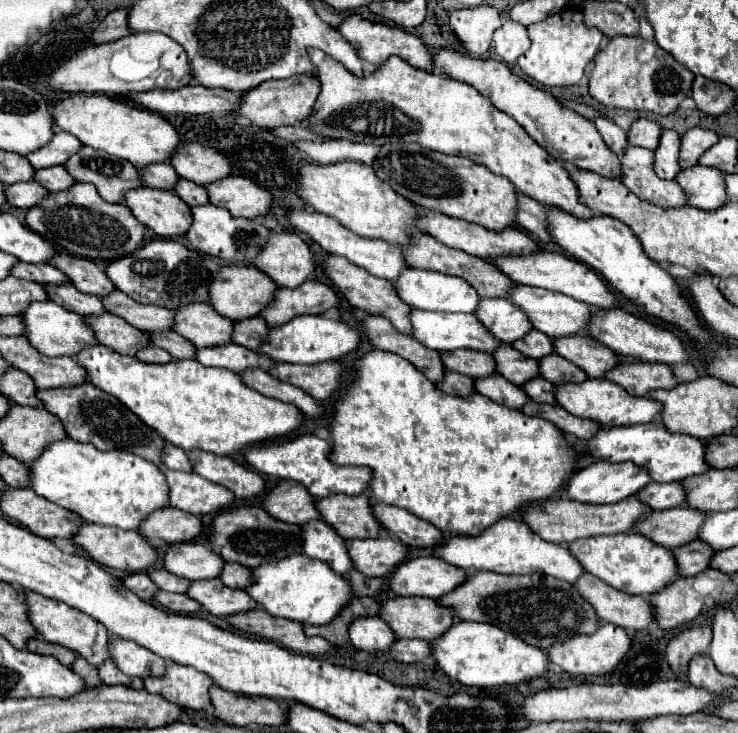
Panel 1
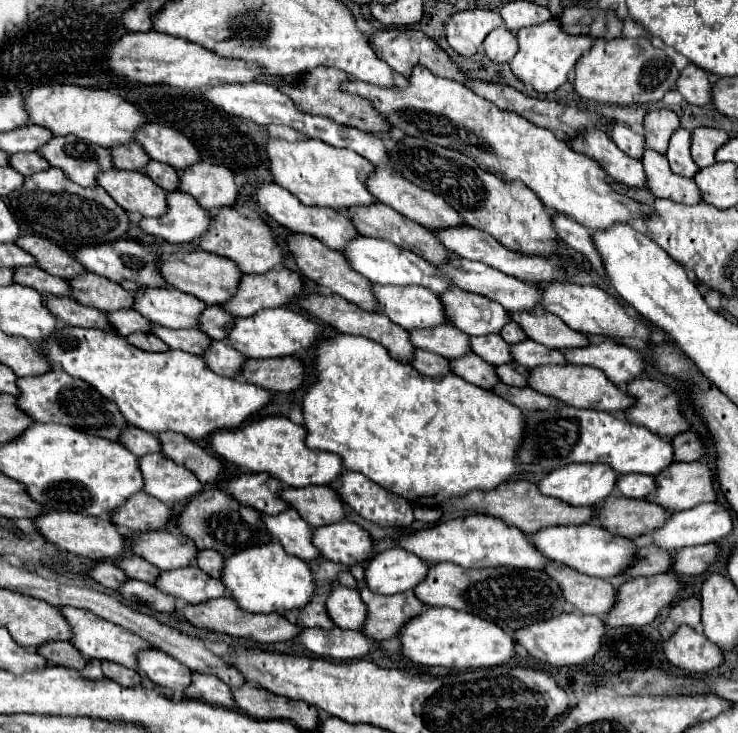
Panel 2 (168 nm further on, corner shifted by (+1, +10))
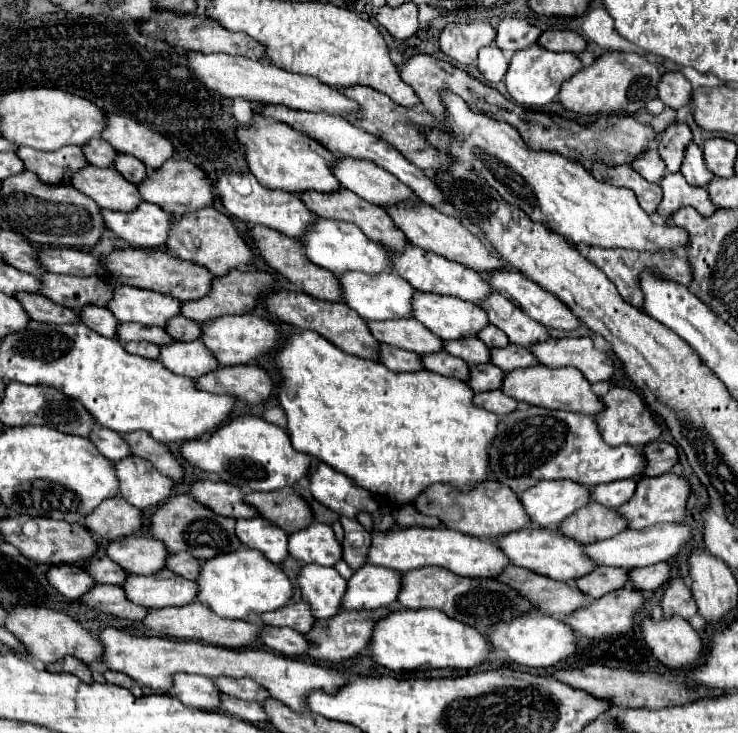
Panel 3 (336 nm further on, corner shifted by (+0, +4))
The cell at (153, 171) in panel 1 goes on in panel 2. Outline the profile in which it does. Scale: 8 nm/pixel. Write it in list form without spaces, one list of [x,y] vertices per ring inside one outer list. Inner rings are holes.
[[[137,143],[111,147],[111,151],[113,151],[113,163],[117,165],[117,169],[145,171],[145,165],[151,161],[151,157],[145,153],[145,149],[141,149],[141,145],[137,145]]]

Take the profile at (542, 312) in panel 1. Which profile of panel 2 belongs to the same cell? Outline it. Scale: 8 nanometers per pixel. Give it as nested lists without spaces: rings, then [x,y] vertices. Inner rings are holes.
[[[457,259],[457,261],[451,261],[447,265],[439,265],[439,269],[457,287],[473,291],[473,293],[481,293],[485,297],[491,297],[493,301],[501,303],[507,311],[533,311],[533,309],[541,307],[541,291],[543,291],[541,285],[527,283],[527,281],[521,281],[517,277],[509,277],[509,275],[505,275],[505,273],[485,265],[485,263],[477,263],[477,261],[469,261],[469,259]]]

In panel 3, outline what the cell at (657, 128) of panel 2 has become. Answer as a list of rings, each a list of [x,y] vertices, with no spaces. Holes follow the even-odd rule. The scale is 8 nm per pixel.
[[[670,125],[660,141],[658,141],[658,153],[662,157],[662,161],[666,163],[668,171],[680,171],[682,159],[684,159],[684,151],[686,147],[692,143],[692,131],[688,125]]]

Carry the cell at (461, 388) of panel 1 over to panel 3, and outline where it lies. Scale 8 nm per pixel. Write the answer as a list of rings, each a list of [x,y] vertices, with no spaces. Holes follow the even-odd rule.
[[[380,343],[380,361],[392,371],[420,371],[420,355]]]

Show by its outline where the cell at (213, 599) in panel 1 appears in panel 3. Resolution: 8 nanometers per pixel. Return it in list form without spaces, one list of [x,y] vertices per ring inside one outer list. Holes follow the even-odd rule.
[[[168,569],[154,575],[128,575],[122,583],[126,599],[146,609],[180,607],[196,599],[194,581],[186,581]]]

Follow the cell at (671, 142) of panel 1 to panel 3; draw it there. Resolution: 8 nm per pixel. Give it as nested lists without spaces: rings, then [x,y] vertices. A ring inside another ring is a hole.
[[[692,143],[686,149],[686,157],[684,157],[680,171],[686,177],[686,181],[694,187],[706,187],[714,177],[714,173],[708,171],[708,167],[704,165],[704,155],[696,143]]]

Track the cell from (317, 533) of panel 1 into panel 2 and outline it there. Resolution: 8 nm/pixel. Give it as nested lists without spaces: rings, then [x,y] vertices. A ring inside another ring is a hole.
[[[289,509],[279,515],[263,515],[267,531],[279,539],[283,549],[291,555],[301,557],[303,561],[323,559],[317,549],[313,549],[313,527],[295,511]]]

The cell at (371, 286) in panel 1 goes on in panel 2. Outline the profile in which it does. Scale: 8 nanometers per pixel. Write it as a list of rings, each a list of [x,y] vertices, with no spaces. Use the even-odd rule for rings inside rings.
[[[299,233],[289,237],[287,245],[289,245],[291,253],[295,255],[295,261],[305,277],[313,279],[317,285],[333,289],[337,295],[341,295],[347,301],[353,301],[355,305],[359,305],[365,311],[381,311],[381,309],[377,309],[377,301],[373,301],[373,293],[369,293],[371,281],[365,281],[365,277],[361,277],[361,273],[353,273],[353,269],[349,269],[349,263],[345,261],[345,257],[341,257],[339,251],[329,249],[327,245],[323,245],[315,237],[299,235]]]

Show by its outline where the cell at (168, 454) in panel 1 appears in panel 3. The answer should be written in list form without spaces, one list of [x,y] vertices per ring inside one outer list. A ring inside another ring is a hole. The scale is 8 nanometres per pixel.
[[[94,425],[94,431],[88,435],[88,439],[98,445],[98,451],[110,461],[124,459],[130,453],[130,447],[122,441],[122,437],[110,429],[104,429],[102,425]]]

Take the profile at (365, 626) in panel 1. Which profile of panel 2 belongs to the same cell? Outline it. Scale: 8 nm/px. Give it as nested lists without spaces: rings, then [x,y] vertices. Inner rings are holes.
[[[337,585],[331,589],[331,597],[327,599],[327,609],[331,619],[341,629],[363,629],[367,607],[359,597],[357,589],[347,589],[343,585]]]

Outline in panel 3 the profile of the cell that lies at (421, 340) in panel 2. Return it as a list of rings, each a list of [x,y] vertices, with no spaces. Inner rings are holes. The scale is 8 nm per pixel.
[[[398,319],[398,321],[366,321],[370,333],[380,343],[388,343],[418,355],[442,351],[442,339],[430,333],[416,319]]]

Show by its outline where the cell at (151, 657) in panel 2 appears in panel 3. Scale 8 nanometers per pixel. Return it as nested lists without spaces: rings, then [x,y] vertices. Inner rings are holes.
[[[174,675],[172,693],[190,707],[202,707],[204,711],[220,709],[220,691],[210,677],[202,675]]]

